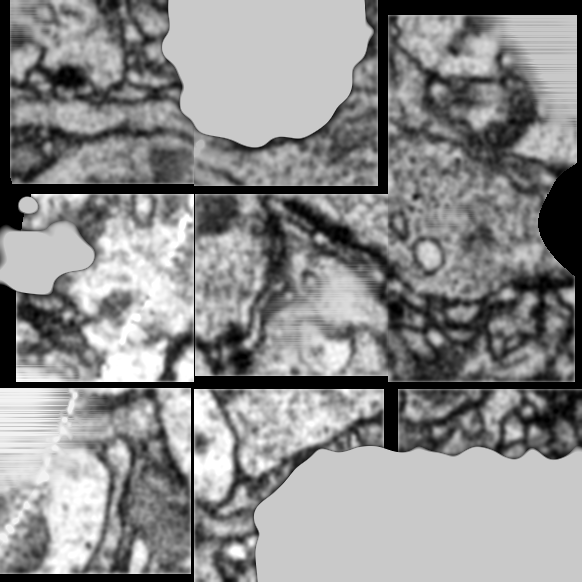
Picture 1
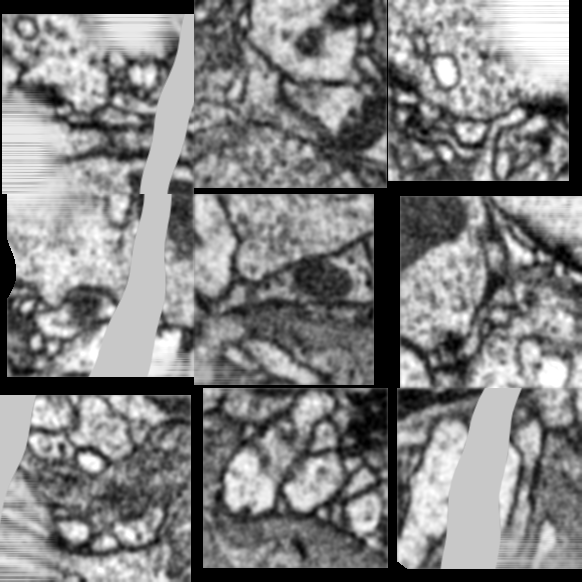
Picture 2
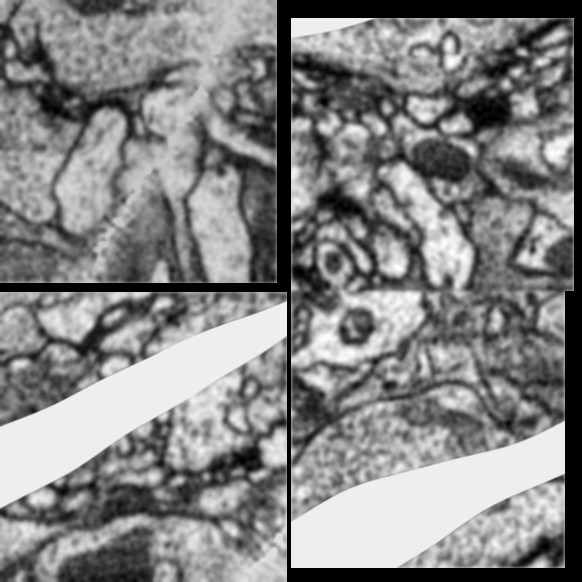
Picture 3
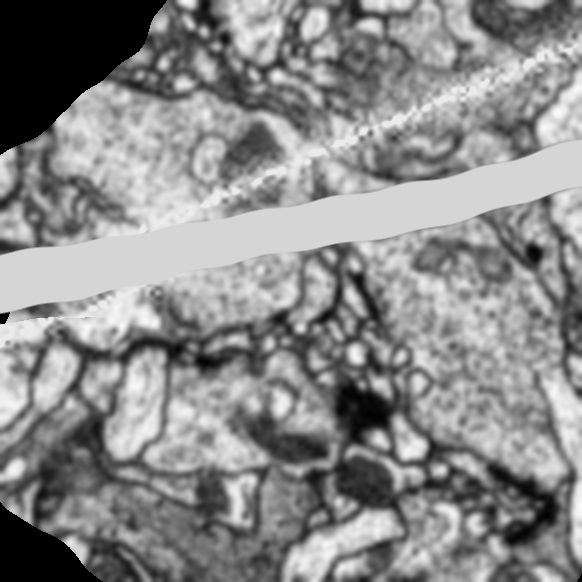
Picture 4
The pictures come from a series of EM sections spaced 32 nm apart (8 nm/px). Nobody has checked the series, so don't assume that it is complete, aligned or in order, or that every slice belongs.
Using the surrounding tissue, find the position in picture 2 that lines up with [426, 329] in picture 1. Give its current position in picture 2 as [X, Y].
[439, 143]

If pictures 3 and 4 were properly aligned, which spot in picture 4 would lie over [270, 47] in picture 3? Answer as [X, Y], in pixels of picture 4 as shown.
[89, 181]

